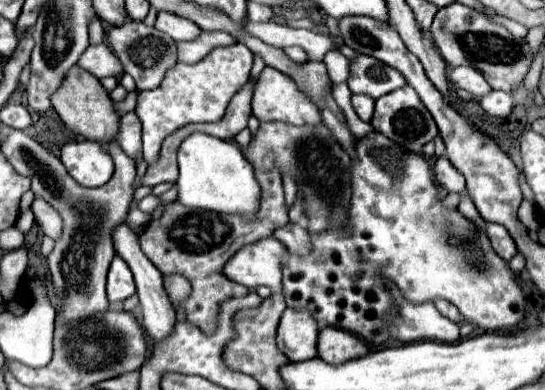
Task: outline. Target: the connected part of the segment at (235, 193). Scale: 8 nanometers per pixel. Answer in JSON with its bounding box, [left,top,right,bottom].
[177,131,259,217]

